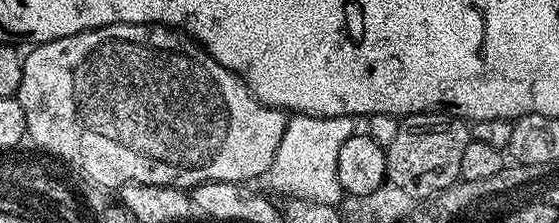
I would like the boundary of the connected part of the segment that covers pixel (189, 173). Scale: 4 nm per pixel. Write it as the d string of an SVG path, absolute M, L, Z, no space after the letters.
M110 24L100 28L90 28L81 34L69 34L69 38L57 38L53 42L36 44L23 58L23 73L19 87L18 101L25 114L27 136L43 152L51 156L60 156L67 164L72 164L84 181L101 189L125 187L127 185L151 185L153 187L190 190L207 180L221 182L255 182L255 179L266 177L273 156L281 146L281 136L285 134L288 113L282 108L269 108L262 104L248 90L246 84L234 76L221 62L217 62L204 48L182 31L168 28L165 24Z

